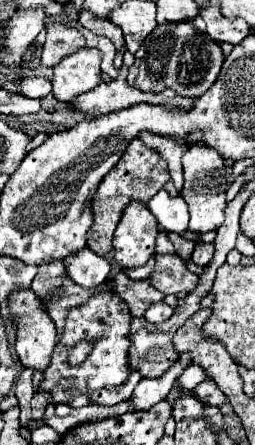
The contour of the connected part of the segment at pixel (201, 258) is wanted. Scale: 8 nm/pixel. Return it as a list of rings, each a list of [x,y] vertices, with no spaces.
[[[203,244],[203,246],[195,248],[191,258],[193,258],[193,262],[197,266],[207,266],[211,262],[211,258],[213,258],[213,244]]]

